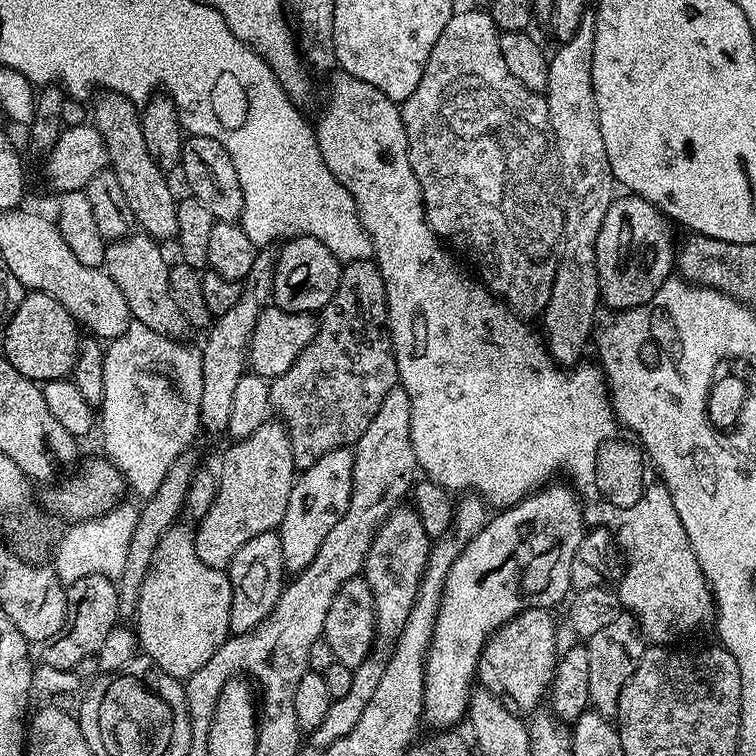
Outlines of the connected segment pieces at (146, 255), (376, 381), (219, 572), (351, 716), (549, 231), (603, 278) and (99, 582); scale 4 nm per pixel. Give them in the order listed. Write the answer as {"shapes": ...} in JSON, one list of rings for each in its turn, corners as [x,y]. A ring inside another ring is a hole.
{"shapes":[[[[129,234],[123,240],[113,240],[108,244],[103,269],[110,278],[114,278],[114,286],[122,290],[122,298],[126,298],[129,317],[142,326],[150,326],[163,336],[180,338],[184,331],[189,331],[189,324],[184,315],[174,306],[174,294],[170,294],[168,281],[169,261],[164,261],[164,252],[159,243],[152,237],[143,234]]],[[[372,258],[367,260],[349,260],[340,269],[338,290],[334,290],[330,302],[326,302],[326,306],[320,309],[318,313],[318,323],[314,338],[306,346],[306,350],[302,350],[302,354],[298,354],[294,366],[290,366],[290,370],[286,370],[286,374],[275,377],[270,383],[272,410],[282,421],[284,427],[288,429],[290,450],[297,469],[303,470],[314,466],[314,462],[318,458],[322,458],[322,454],[326,454],[330,450],[338,450],[339,448],[355,445],[356,441],[362,438],[362,434],[366,434],[366,426],[370,426],[374,414],[378,414],[378,406],[382,404],[382,398],[386,398],[386,394],[392,388],[397,387],[399,378],[400,375],[396,369],[396,355],[392,353],[392,337],[388,330],[388,299],[386,298],[386,286],[380,273],[380,267],[376,265],[375,259]]],[[[184,522],[173,524],[170,530],[166,530],[162,534],[162,538],[158,542],[158,550],[154,550],[154,558],[152,563],[148,565],[148,573],[144,575],[144,581],[140,587],[140,597],[138,598],[138,606],[136,607],[136,615],[134,617],[134,631],[138,641],[138,648],[145,656],[149,656],[156,665],[160,667],[166,674],[177,678],[187,678],[194,674],[194,670],[201,668],[204,663],[209,660],[210,654],[214,654],[214,650],[218,650],[218,646],[222,646],[222,642],[228,639],[230,633],[230,606],[232,605],[232,583],[228,577],[227,571],[214,566],[206,566],[206,562],[202,562],[202,558],[198,558],[196,553],[196,542],[194,532],[191,527],[187,528]]],[[[399,506],[393,509],[377,530],[374,542],[366,554],[362,573],[374,598],[376,639],[372,641],[372,650],[368,657],[353,671],[350,691],[343,698],[333,700],[322,726],[318,726],[318,730],[310,733],[313,749],[319,750],[338,742],[338,738],[344,738],[346,734],[350,734],[350,730],[354,730],[354,726],[358,726],[358,718],[362,718],[370,698],[374,698],[378,682],[382,682],[382,674],[402,634],[402,626],[406,626],[410,610],[414,610],[414,602],[418,598],[418,586],[424,577],[432,545],[433,541],[426,534],[426,526],[422,526],[422,518],[418,518],[415,508],[411,506]]],[[[476,8],[470,9],[469,12],[453,11],[450,22],[446,22],[446,30],[442,30],[438,42],[434,42],[434,50],[430,50],[426,70],[422,70],[422,82],[418,82],[418,86],[414,86],[414,94],[410,94],[410,98],[402,102],[400,113],[406,126],[410,166],[422,186],[424,213],[428,224],[436,231],[441,241],[451,245],[461,257],[468,256],[469,262],[480,271],[478,276],[484,287],[493,296],[503,300],[517,316],[533,318],[532,316],[539,317],[550,302],[550,290],[554,290],[554,274],[560,261],[560,241],[564,238],[564,210],[562,196],[558,191],[560,163],[556,157],[548,101],[541,93],[522,86],[522,82],[518,82],[518,78],[510,74],[510,66],[506,66],[502,59],[500,34],[500,29],[492,21],[491,11],[479,12]]],[[[620,194],[613,199],[610,210],[606,210],[602,230],[598,230],[598,242],[596,243],[600,298],[605,305],[609,304],[612,310],[627,310],[652,300],[654,294],[658,294],[664,281],[669,279],[674,272],[678,244],[677,241],[672,241],[672,231],[674,228],[668,217],[642,197]]],[[[87,574],[73,584],[67,585],[66,614],[62,622],[62,630],[51,640],[43,641],[43,663],[58,666],[58,670],[70,670],[78,666],[81,658],[94,656],[100,651],[102,642],[106,642],[106,634],[118,624],[118,594],[116,580],[103,577],[102,574]]]]}

